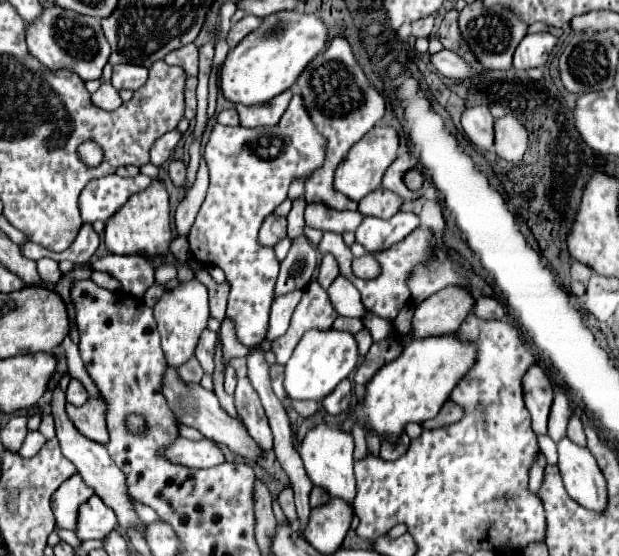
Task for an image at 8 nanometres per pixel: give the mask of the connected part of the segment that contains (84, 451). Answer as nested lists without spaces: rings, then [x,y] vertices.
[[[60,387],[54,389],[54,397],[52,397],[52,415],[54,415],[54,423],[56,423],[56,437],[60,441],[60,449],[64,453],[66,459],[70,459],[78,473],[82,475],[82,479],[94,487],[96,495],[102,497],[102,501],[114,509],[116,517],[118,517],[118,527],[120,529],[128,529],[132,525],[136,525],[140,531],[144,531],[144,523],[140,523],[138,515],[134,513],[132,505],[130,505],[130,499],[128,499],[128,489],[126,489],[126,477],[124,473],[114,465],[112,457],[108,455],[106,447],[102,443],[96,443],[92,439],[86,439],[82,433],[78,433],[78,429],[74,427],[74,423],[66,417],[66,411],[64,411],[64,405],[66,405],[66,399],[64,399],[64,393],[60,391]]]

